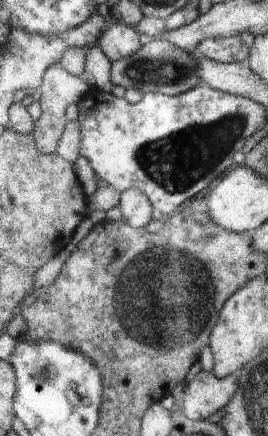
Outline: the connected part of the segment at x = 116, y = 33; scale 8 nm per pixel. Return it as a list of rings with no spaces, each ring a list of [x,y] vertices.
[[[111,17],[97,44],[111,63],[141,48],[137,32],[129,24],[114,17]]]

